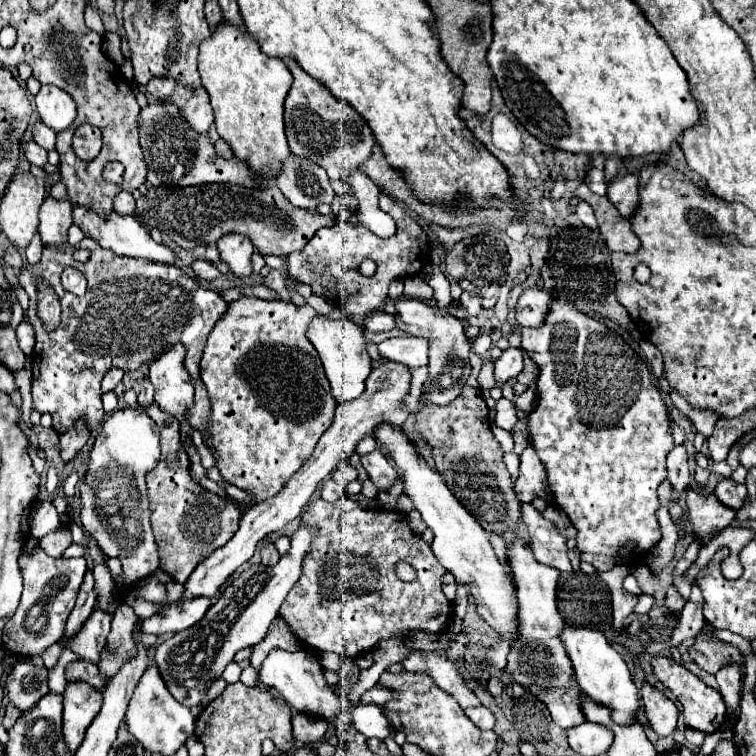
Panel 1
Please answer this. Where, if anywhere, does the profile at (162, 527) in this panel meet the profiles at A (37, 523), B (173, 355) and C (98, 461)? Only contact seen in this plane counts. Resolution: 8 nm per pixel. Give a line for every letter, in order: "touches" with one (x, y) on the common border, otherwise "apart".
A: apart
B: touches (166, 411)
C: touches (149, 499)

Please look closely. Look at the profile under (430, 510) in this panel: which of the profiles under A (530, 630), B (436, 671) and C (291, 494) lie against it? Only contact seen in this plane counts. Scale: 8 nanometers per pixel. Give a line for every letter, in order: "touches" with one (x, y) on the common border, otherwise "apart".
A: touches (517, 608)
B: apart
C: touches (384, 422)

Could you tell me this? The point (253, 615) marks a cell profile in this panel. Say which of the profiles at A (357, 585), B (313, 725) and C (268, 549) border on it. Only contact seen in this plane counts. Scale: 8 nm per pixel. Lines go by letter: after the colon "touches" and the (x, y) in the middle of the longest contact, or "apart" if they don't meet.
A: touches (301, 567)
B: apart
C: touches (270, 565)

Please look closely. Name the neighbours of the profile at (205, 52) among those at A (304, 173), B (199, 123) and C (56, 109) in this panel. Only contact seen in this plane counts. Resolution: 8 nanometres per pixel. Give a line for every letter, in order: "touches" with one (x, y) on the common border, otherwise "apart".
A: touches (281, 165)
B: touches (210, 101)
C: apart

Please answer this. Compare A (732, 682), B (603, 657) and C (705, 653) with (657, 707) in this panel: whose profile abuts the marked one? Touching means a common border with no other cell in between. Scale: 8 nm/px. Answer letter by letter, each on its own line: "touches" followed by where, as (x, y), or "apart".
A: apart
B: touches (639, 697)
C: apart

